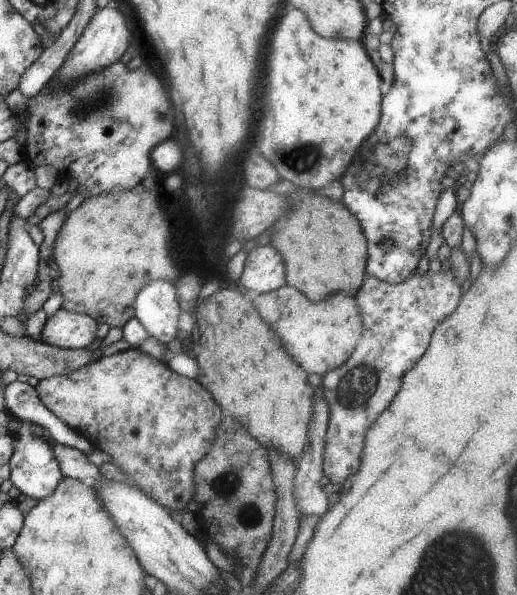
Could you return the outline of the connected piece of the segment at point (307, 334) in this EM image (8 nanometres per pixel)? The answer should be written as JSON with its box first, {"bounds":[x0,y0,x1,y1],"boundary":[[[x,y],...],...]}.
{"bounds":[252,286,363,377],"boundary":[[[281,286],[273,292],[257,295],[252,300],[259,316],[269,324],[275,336],[281,340],[285,352],[307,372],[321,377],[343,364],[363,332],[361,318],[357,314],[355,298],[347,292],[335,292],[319,302],[309,302],[301,292],[295,292],[289,286]]]}

